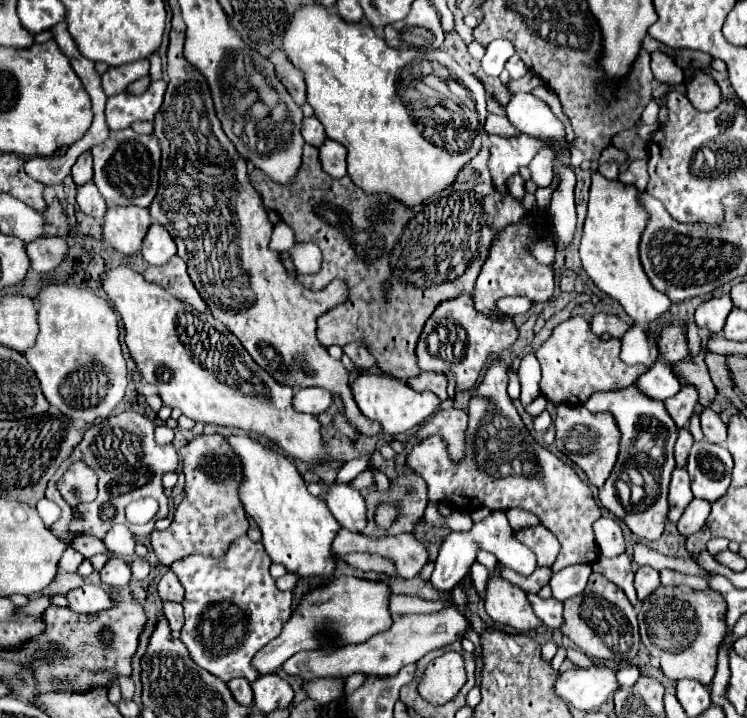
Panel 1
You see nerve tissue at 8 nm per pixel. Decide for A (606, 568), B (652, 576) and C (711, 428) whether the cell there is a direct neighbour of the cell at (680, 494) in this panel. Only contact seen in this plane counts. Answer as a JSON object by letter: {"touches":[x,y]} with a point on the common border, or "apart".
{"A":"apart","B":"apart","C":"apart"}

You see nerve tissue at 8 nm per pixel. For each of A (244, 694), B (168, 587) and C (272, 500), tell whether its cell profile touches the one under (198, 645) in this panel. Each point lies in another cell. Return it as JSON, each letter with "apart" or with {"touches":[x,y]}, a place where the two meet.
{"A":{"touches":[240,677]},"B":{"touches":[179,583]},"C":{"touches":[266,552]}}

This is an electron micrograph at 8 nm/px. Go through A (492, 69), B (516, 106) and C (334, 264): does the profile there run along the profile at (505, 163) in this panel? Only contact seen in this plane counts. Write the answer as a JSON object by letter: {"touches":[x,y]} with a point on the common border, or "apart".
{"A":"apart","B":{"touches":[534,136]},"C":{"touches":[490,171]}}

